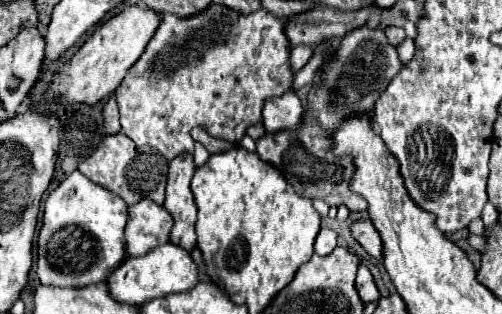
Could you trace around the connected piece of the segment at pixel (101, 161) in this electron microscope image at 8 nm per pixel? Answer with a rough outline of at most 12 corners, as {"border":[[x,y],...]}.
{"border":[[125,133],[79,163],[127,205],[163,205],[169,161]]}

